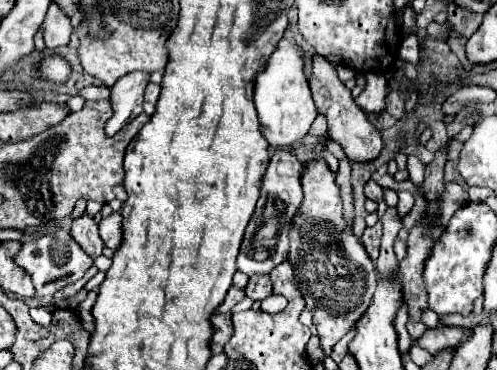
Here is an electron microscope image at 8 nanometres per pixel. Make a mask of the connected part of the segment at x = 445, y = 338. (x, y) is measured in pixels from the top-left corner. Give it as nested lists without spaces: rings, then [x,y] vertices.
[[[439,324],[437,328],[427,328],[423,332],[421,338],[417,338],[417,344],[421,348],[425,348],[431,354],[437,354],[441,348],[455,348],[461,344],[461,340],[467,336],[465,328],[451,328],[451,326],[443,326]]]

